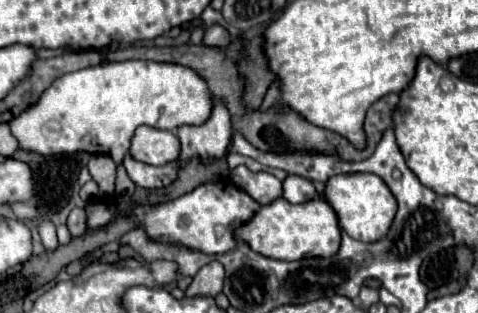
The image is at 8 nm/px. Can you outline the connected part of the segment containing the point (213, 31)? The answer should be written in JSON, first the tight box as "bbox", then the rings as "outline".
{"bbox":[203,24,231,46],"outline":[[[211,24],[205,28],[203,42],[207,42],[207,46],[227,46],[227,42],[231,42],[231,34],[223,26]]]}

